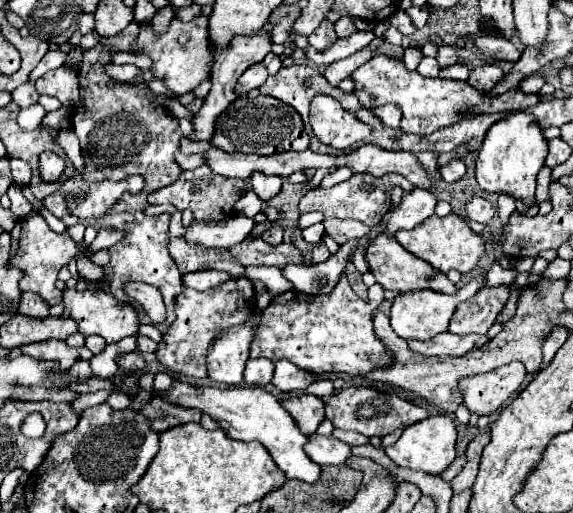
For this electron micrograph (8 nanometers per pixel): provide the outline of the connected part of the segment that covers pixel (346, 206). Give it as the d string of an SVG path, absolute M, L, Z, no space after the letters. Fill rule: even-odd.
M355 173L351 179L337 183L335 187L323 191L323 189L313 189L307 191L301 201L299 201L299 213L309 213L309 211L319 211L325 215L325 219L329 217L339 217L339 219L357 219L369 227L379 223L379 217L383 215L383 211L387 211L391 207L391 197L389 197L389 189L393 185L407 185L407 189L411 191L413 185L395 173L387 173L383 177L371 177L369 173Z

